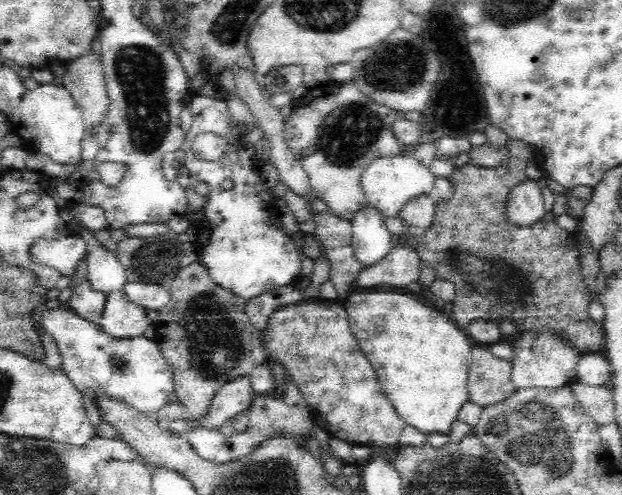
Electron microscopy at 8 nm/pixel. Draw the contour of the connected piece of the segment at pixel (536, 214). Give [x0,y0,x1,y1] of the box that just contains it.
[507,181,545,225]

